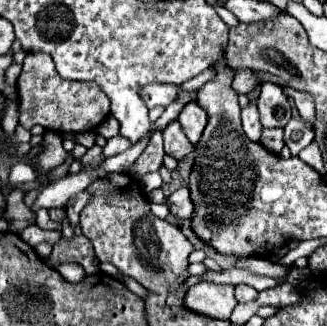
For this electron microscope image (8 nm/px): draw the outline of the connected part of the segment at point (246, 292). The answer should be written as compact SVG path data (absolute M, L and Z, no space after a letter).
M237 285L237 287L235 287L235 297L237 297L239 303L255 301L257 295L259 295L259 293L257 293L253 287L249 287L249 285Z

